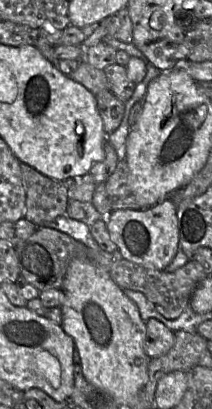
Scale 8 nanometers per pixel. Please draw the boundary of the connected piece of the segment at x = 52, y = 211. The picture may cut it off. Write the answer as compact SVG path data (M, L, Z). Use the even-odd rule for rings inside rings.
M20 163L20 166L26 192L24 219L40 227L65 215L68 189L64 183L43 175L28 164Z

